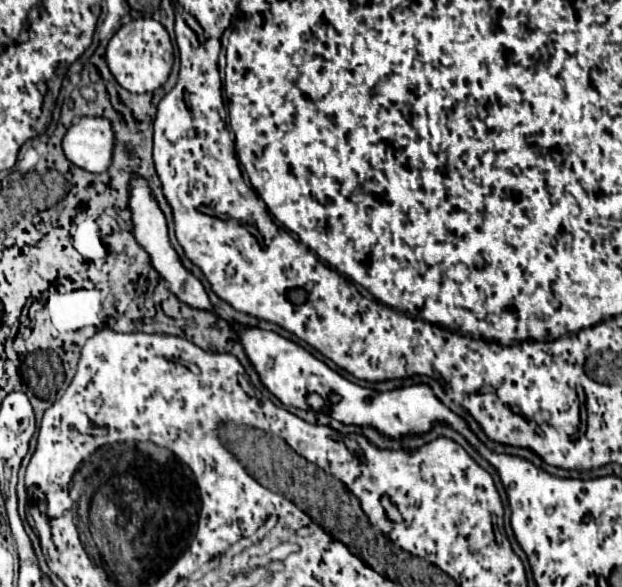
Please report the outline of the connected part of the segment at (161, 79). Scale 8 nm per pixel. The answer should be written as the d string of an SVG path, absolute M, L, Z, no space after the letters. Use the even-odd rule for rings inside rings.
M139 18L123 24L107 44L107 66L119 86L133 94L155 92L161 88L171 72L173 66L173 46L167 30L163 24L155 22L153 18Z

